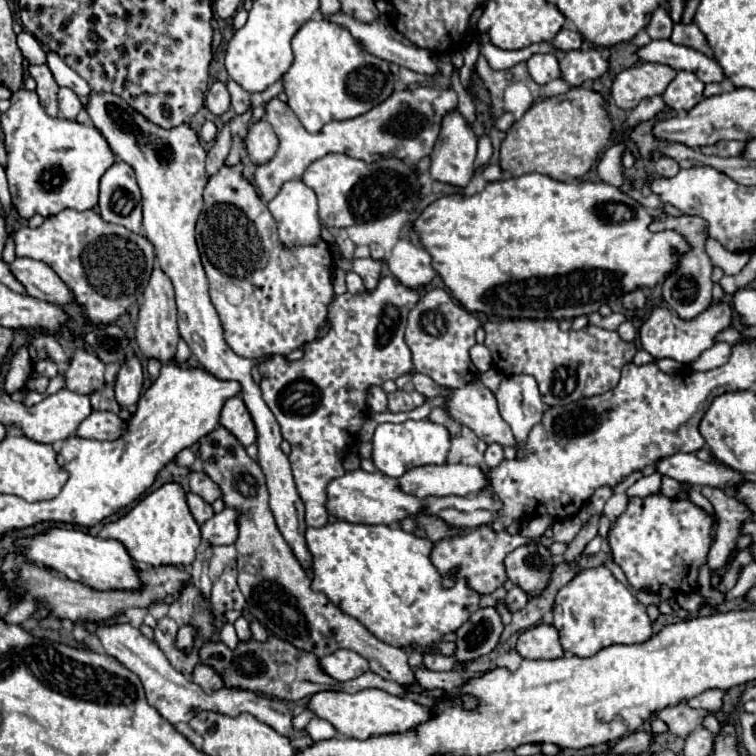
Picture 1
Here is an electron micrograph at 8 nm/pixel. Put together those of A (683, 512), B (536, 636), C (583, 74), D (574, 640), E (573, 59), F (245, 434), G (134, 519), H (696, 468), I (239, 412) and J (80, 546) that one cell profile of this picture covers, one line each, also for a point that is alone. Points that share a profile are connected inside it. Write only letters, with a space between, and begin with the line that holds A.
A
B
C E
D
F I
G
H
J

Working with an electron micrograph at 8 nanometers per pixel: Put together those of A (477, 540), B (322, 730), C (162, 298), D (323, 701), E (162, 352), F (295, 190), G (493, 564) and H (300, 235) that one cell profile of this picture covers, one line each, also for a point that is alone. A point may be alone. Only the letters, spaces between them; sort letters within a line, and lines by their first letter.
A G
B
C E
D
F H

